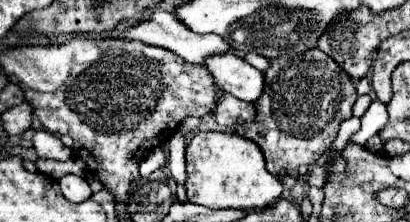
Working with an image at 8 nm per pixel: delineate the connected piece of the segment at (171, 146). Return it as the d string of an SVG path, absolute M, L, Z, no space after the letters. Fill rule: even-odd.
M176 132L168 140L168 150L170 150L170 172L176 182L184 184L186 182L186 166L184 166L184 152L186 152L186 138L184 134Z

